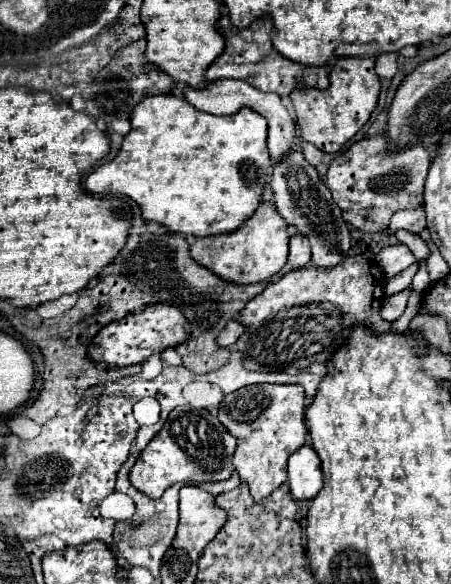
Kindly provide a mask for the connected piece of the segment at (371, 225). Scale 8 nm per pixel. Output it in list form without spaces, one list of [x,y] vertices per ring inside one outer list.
[[[385,135],[361,139],[329,165],[325,185],[339,205],[347,223],[363,233],[381,233],[399,209],[417,209],[423,205],[423,185],[431,167],[431,153],[419,141],[405,149],[395,149]]]

